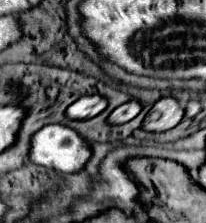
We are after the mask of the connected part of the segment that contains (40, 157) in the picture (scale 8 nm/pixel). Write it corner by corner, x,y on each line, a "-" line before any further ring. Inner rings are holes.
46,125
34,135
30,161
56,173
78,173
92,157
92,143
66,125

